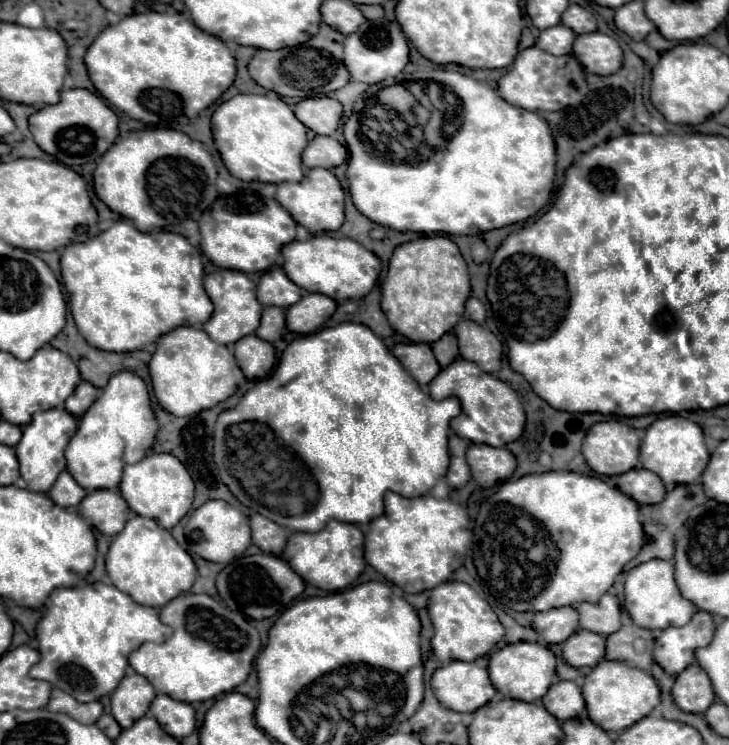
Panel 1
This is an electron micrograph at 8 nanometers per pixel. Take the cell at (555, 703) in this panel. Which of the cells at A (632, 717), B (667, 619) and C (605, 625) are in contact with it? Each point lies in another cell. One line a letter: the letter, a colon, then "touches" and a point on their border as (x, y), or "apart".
A: touches (583, 698)
B: apart
C: apart

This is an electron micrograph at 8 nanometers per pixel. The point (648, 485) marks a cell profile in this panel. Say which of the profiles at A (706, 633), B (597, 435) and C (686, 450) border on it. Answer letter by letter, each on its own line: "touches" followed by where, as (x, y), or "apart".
A: apart
B: touches (626, 471)
C: touches (656, 474)

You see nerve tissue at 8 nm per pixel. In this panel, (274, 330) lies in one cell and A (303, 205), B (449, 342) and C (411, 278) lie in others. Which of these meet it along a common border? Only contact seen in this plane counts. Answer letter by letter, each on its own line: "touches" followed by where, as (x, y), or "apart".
A: apart
B: apart
C: apart

